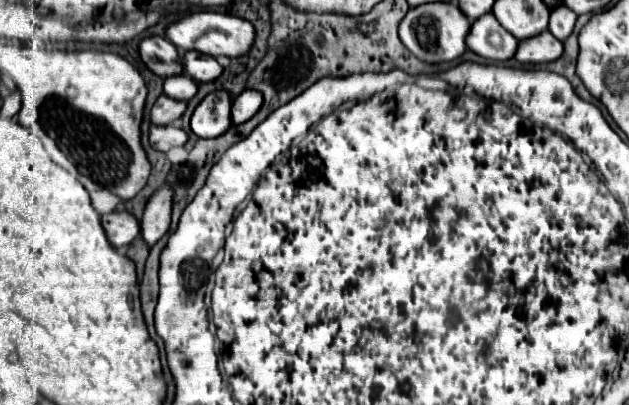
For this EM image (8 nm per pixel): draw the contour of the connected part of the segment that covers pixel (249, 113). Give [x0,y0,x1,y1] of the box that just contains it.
[232,88,262,124]

